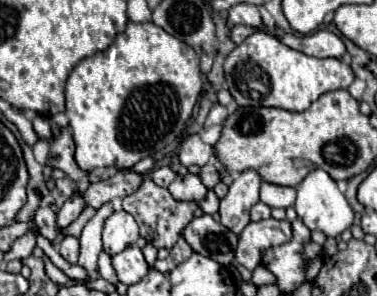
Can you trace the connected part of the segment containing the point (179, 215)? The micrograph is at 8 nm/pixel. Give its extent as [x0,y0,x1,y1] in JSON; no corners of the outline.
[121,177,197,249]

